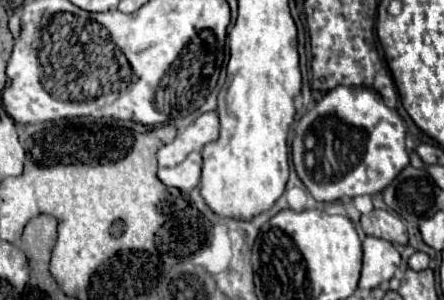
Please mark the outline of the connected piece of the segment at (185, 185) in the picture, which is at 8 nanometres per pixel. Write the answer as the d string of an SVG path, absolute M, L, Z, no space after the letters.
M191 153L183 163L175 167L159 167L159 179L167 187L177 187L179 191L191 191L201 179L201 153Z

